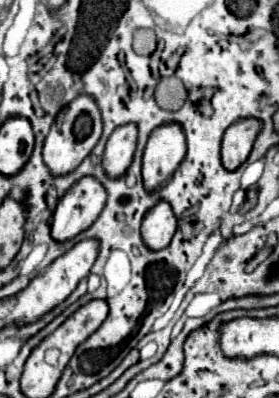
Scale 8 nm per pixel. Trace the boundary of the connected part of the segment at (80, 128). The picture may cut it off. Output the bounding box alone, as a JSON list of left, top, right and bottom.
[44,96,102,174]

